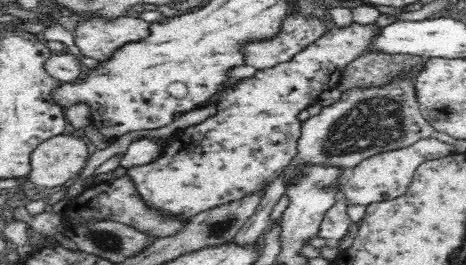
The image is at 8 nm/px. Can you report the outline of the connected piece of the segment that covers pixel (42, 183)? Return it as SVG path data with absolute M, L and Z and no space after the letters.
M62 134L48 138L32 151L28 180L45 193L63 188L79 177L90 155L82 139Z

